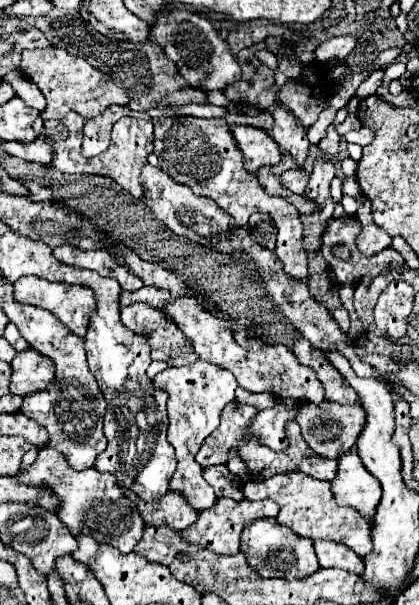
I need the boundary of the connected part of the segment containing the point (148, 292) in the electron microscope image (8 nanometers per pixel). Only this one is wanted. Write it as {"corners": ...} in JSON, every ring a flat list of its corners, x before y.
{"corners":[[142,286,138,292,122,292,120,294,120,306,128,306,132,302,148,302,152,308,162,310,162,302,168,302,170,294,164,290,158,290,154,286]]}

